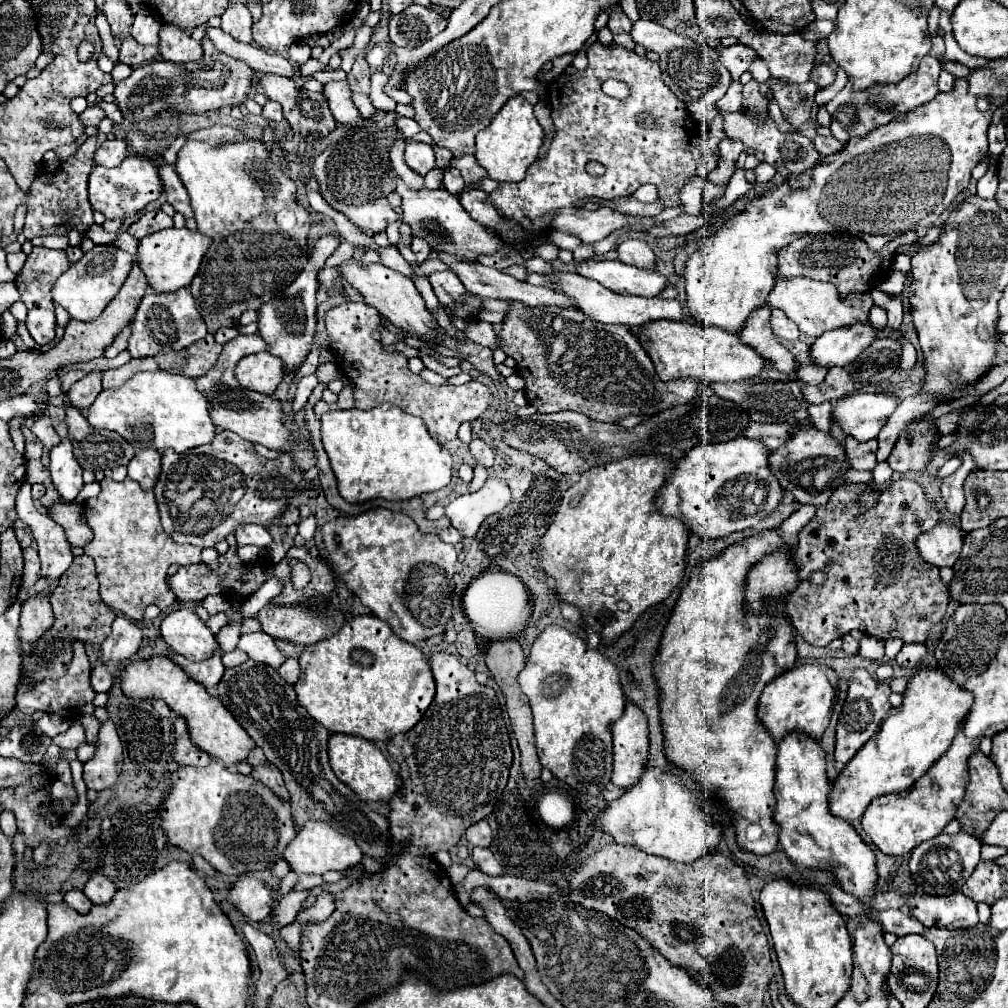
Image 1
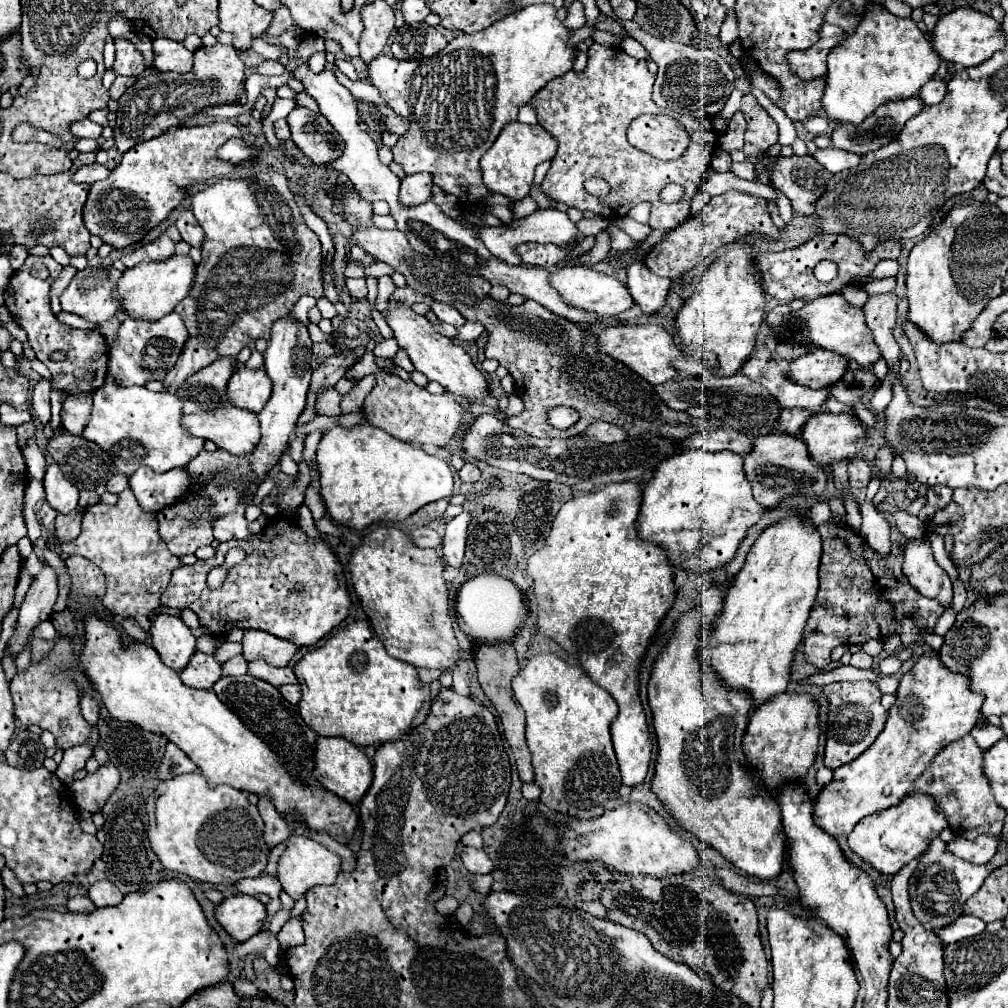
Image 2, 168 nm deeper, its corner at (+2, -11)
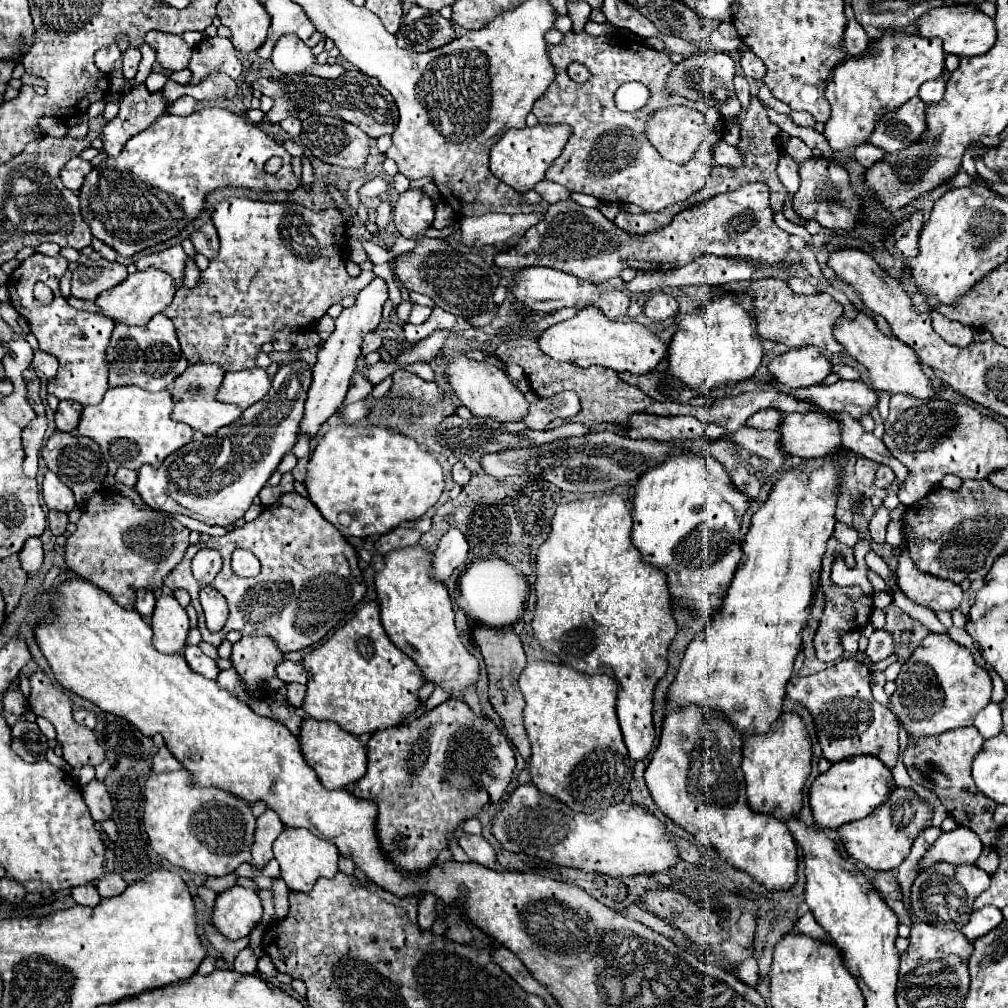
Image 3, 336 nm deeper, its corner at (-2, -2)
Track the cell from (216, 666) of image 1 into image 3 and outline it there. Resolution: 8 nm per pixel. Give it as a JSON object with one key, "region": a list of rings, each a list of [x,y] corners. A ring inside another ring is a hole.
{"region":[[[186,646],[184,658],[186,658],[188,666],[190,666],[194,672],[198,672],[198,674],[210,678],[210,680],[216,680],[218,672],[220,672],[218,666],[216,666],[216,662],[214,662],[212,658],[208,658],[198,646]]]}

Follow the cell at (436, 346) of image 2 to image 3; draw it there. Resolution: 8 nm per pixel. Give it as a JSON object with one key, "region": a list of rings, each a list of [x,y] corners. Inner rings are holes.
{"region":[[[456,354],[448,358],[448,376],[458,400],[478,418],[492,418],[496,422],[520,422],[528,414],[528,402],[524,394],[512,384],[506,372],[488,364]]]}

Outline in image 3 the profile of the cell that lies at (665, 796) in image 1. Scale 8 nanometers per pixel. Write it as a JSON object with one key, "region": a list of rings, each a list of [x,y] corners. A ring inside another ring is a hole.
{"region":[[[522,784],[510,794],[510,798],[492,818],[492,834],[508,852],[516,852],[516,854],[520,852],[520,854],[536,856],[560,866],[578,868],[582,872],[598,872],[612,878],[662,872],[672,868],[680,860],[676,854],[676,846],[670,840],[670,832],[648,810],[636,804],[620,802],[616,806],[610,806],[604,814],[600,814],[600,818],[598,814],[576,814],[564,802],[548,794],[542,794],[534,784]]]}

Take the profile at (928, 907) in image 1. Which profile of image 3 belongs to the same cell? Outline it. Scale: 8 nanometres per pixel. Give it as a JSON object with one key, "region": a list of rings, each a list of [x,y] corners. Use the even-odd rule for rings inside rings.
{"region":[[[984,906],[982,910],[976,910],[968,922],[968,926],[964,926],[962,934],[968,940],[978,940],[982,936],[986,936],[990,930],[994,930],[998,924],[1002,922],[1002,912],[996,906]]]}

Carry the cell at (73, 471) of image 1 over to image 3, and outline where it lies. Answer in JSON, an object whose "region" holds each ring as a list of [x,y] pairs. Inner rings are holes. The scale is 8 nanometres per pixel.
{"region":[[[50,470],[44,476],[42,482],[42,498],[48,506],[48,510],[58,510],[58,512],[70,512],[74,508],[74,494],[72,490],[68,490],[68,486],[64,486],[60,482],[60,478],[56,478],[56,474],[52,474]]]}

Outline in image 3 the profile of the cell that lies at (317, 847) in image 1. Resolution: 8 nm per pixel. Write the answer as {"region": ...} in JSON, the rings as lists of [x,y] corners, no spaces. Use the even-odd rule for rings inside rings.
{"region":[[[286,828],[276,838],[274,852],[280,864],[280,874],[284,882],[288,884],[290,890],[296,890],[296,892],[312,890],[312,886],[316,884],[316,878],[334,878],[338,872],[338,856],[340,856],[338,848],[332,842],[314,836],[306,828]]]}

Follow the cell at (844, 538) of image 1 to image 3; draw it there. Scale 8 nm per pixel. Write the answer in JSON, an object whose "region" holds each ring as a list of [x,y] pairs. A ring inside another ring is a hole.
{"region":[[[830,538],[828,540],[828,548],[826,548],[826,554],[822,558],[822,590],[824,590],[824,598],[826,598],[826,606],[824,606],[824,614],[820,618],[820,626],[816,630],[816,636],[814,636],[814,648],[816,648],[816,658],[820,662],[832,662],[836,658],[842,657],[844,649],[840,645],[840,636],[846,634],[848,630],[854,630],[856,626],[862,626],[864,622],[870,620],[870,614],[872,614],[872,598],[866,596],[860,586],[838,586],[830,580],[830,570],[832,570],[832,564],[834,564],[834,558],[836,554],[840,554],[846,562],[846,566],[850,566],[850,562],[854,562],[854,554],[852,554],[852,548],[848,548],[846,544],[838,542],[836,538]]]}

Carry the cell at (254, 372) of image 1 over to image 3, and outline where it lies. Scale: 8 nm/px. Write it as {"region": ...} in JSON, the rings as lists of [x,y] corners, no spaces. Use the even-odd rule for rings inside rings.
{"region":[[[252,368],[242,372],[226,372],[222,386],[218,388],[216,400],[248,408],[262,400],[270,390],[270,378],[264,368]]]}

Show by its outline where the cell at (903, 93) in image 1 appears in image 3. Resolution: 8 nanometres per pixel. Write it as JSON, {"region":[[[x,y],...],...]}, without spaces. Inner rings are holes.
{"region":[[[912,98],[900,110],[884,114],[870,138],[870,144],[894,154],[920,142],[922,134],[928,130],[924,110],[926,104],[920,102],[920,98]]]}

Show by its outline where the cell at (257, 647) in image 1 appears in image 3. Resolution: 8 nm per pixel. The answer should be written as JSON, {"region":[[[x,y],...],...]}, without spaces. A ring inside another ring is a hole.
{"region":[[[282,660],[276,666],[276,672],[278,672],[278,678],[284,684],[292,684],[292,682],[306,684],[306,670],[304,670],[302,664],[296,664],[296,662],[290,662],[290,660]]]}

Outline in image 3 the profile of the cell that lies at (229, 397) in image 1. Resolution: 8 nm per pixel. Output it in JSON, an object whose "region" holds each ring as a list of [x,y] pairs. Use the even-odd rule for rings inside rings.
{"region":[[[196,364],[196,366],[188,366],[172,384],[170,394],[174,400],[174,410],[172,410],[172,418],[176,422],[184,422],[188,426],[192,426],[194,430],[200,430],[202,434],[212,434],[222,426],[228,426],[234,422],[234,418],[240,418],[242,408],[232,406],[232,404],[224,404],[216,400],[216,392],[222,384],[224,372],[220,370],[220,366],[216,364]]]}

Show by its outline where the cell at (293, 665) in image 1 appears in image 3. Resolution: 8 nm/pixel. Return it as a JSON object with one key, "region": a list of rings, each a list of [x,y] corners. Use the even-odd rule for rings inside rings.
{"region":[[[288,684],[286,686],[286,698],[290,702],[290,706],[302,706],[304,702],[304,694],[306,694],[306,686],[302,684]]]}

